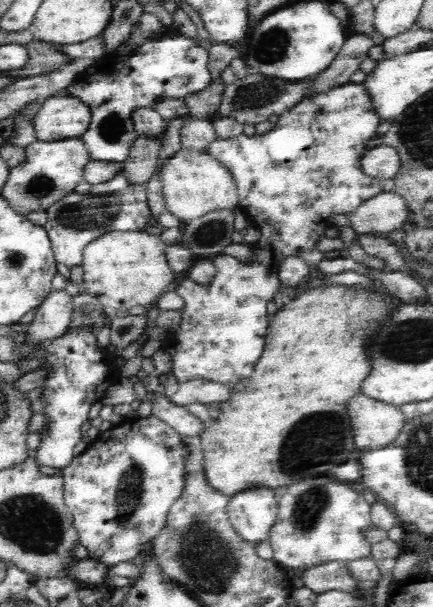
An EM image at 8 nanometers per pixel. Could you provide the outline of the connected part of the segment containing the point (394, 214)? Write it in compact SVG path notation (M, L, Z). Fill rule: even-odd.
M380 192L346 214L347 225L357 234L388 233L402 227L404 218L402 198L393 192Z

